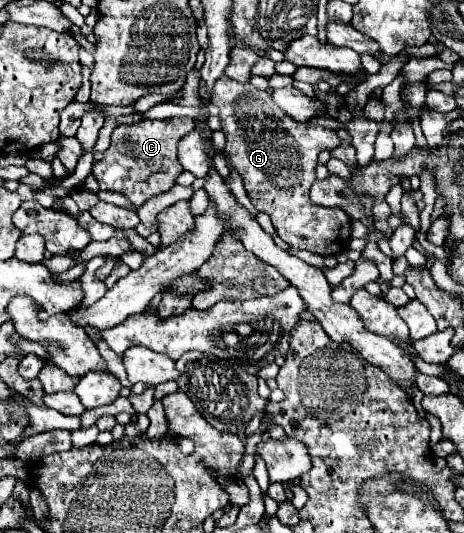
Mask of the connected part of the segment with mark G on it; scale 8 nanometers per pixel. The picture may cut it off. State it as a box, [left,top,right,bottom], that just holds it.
[211,76,351,256]

